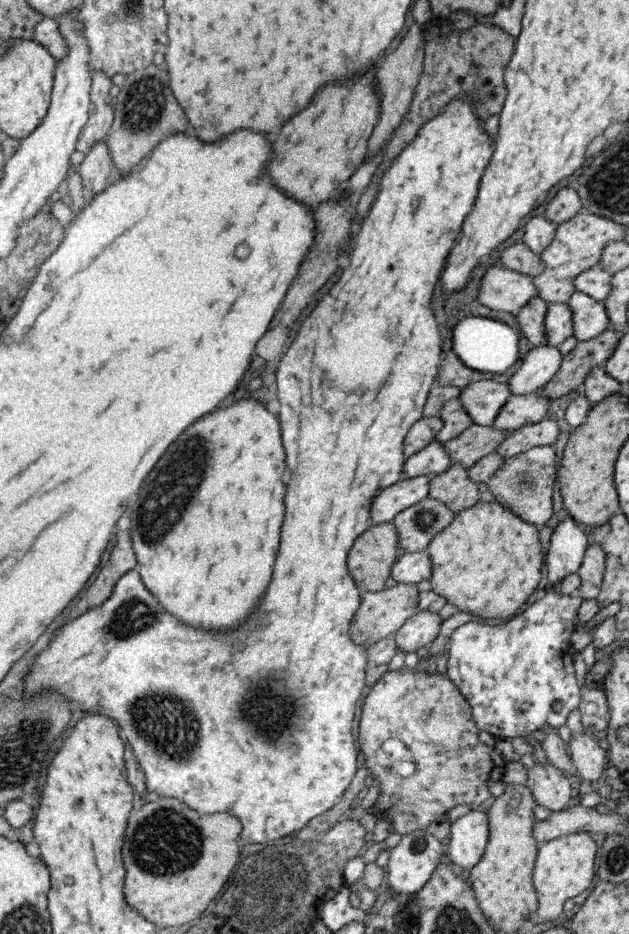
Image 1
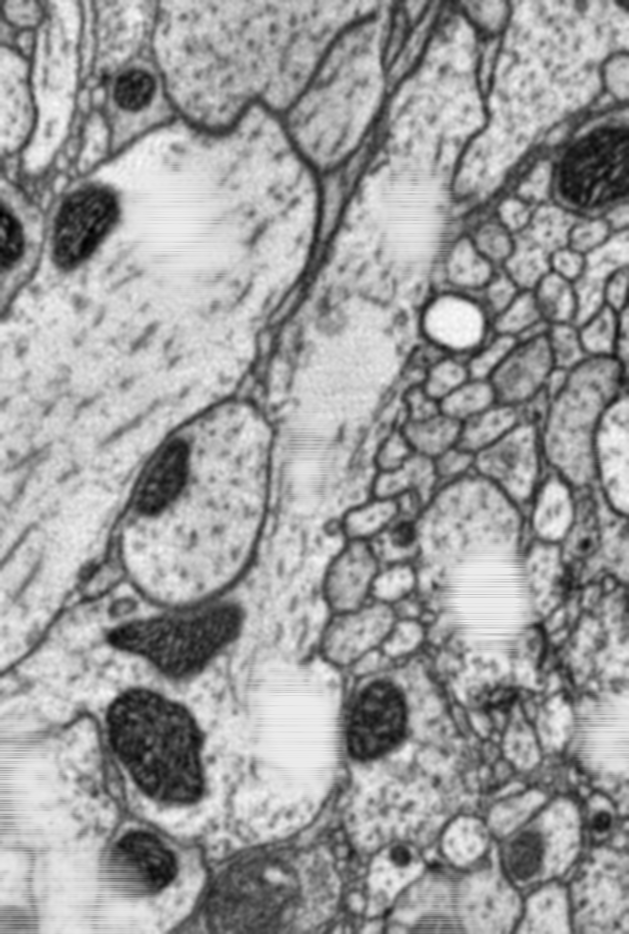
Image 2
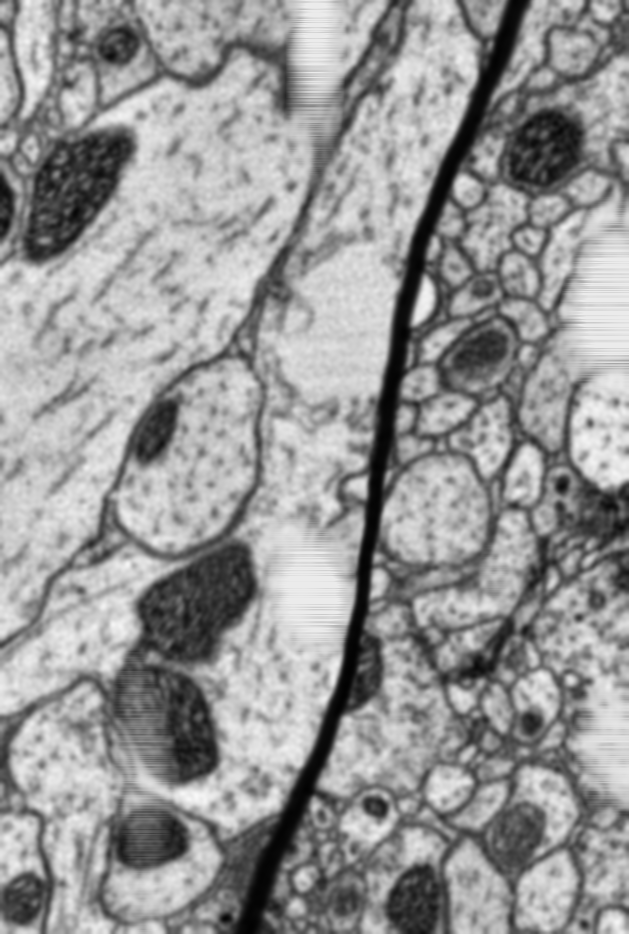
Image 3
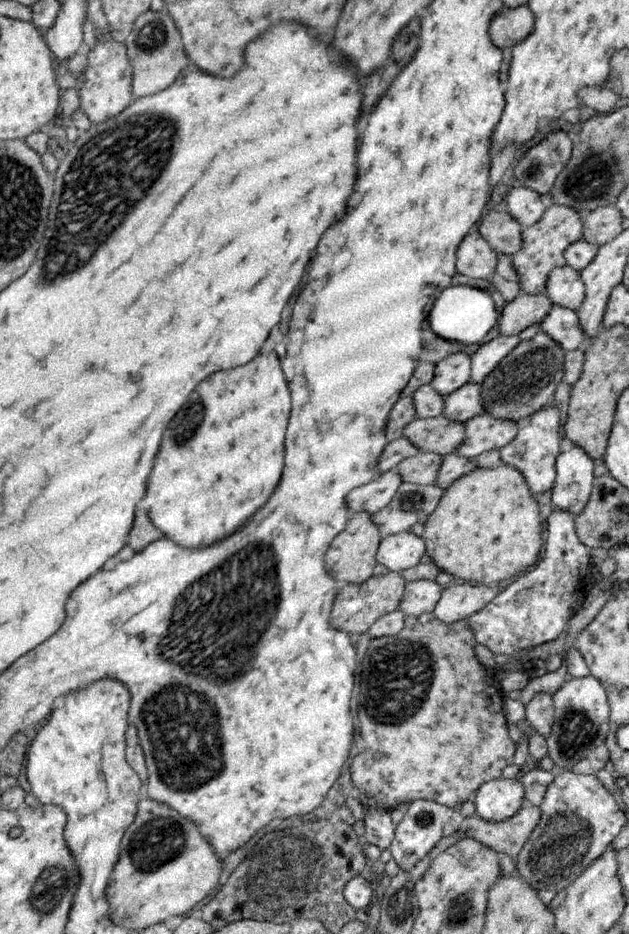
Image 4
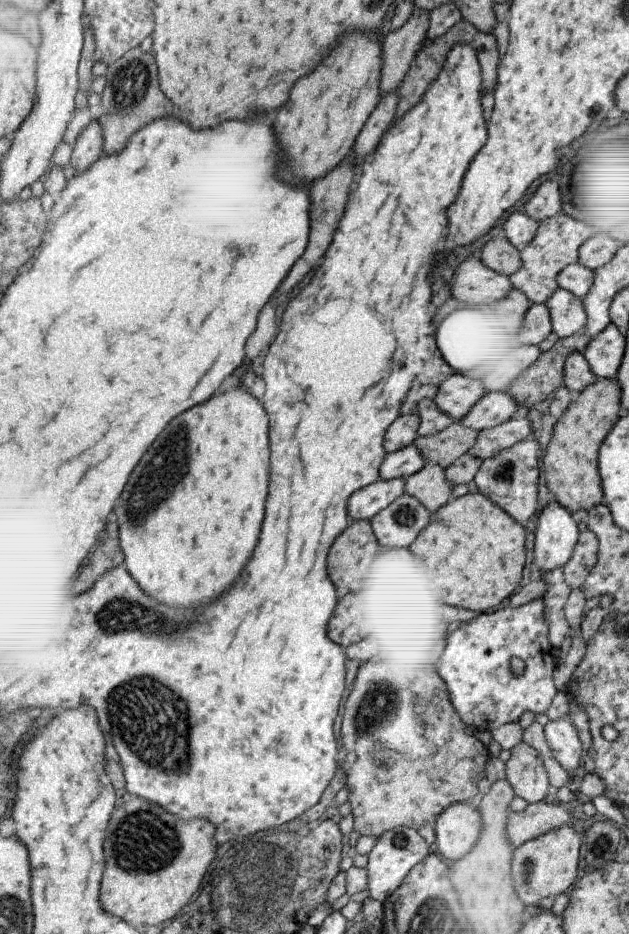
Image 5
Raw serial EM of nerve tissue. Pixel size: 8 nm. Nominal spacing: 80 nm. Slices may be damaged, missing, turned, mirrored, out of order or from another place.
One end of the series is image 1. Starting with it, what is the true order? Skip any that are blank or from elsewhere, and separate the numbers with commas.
1, 5, 2, 3, 4

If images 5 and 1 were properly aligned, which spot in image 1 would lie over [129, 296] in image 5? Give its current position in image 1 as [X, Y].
[143, 301]

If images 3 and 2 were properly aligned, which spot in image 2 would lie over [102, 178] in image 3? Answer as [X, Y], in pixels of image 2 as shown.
[115, 212]

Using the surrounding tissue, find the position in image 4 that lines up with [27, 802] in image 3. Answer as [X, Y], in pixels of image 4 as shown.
[49, 803]

